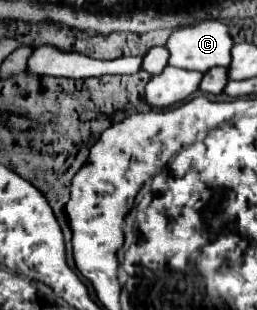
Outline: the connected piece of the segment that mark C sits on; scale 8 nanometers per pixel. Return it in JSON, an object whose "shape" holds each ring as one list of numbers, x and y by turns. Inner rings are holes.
{"shape":[[217,19,211,21,199,21,195,25,177,29,171,33,167,45,169,49,169,65,173,67,181,67,181,69,189,69,189,67,227,67,231,63,231,47,233,47,233,39,229,35,229,27]]}

